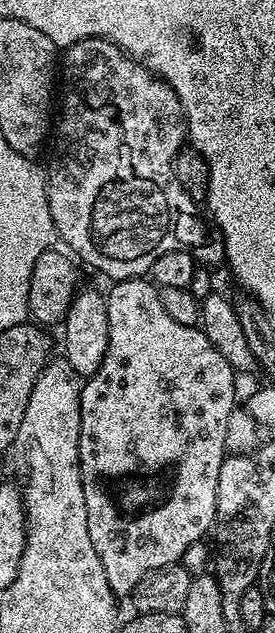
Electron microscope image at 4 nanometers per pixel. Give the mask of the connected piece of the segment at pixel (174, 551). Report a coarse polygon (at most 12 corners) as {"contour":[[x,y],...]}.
{"contour":[[148,278],[81,388],[87,533],[118,597],[217,518],[233,366]]}

